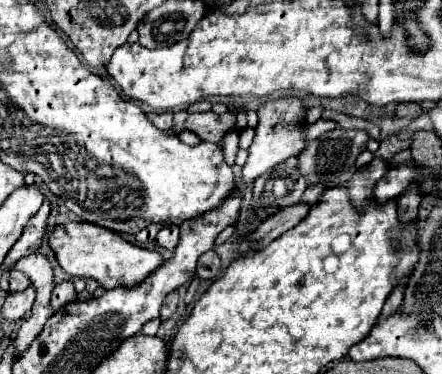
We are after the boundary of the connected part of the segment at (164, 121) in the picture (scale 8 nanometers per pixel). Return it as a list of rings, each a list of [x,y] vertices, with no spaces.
[[[161,112],[153,118],[153,124],[159,126],[161,130],[173,130],[175,124],[173,124],[173,114],[171,112]]]

